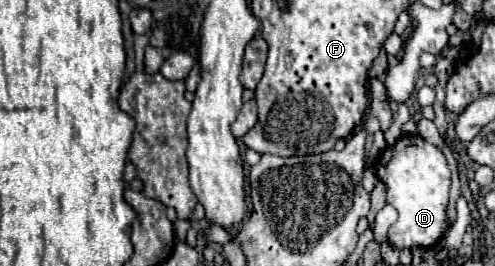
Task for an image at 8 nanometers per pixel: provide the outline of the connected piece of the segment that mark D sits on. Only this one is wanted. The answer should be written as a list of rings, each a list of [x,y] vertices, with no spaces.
[[[402,136],[394,146],[388,146],[374,162],[378,180],[386,186],[388,204],[398,210],[398,220],[388,230],[388,240],[398,248],[430,248],[448,228],[448,196],[450,168],[446,156],[420,136]]]

